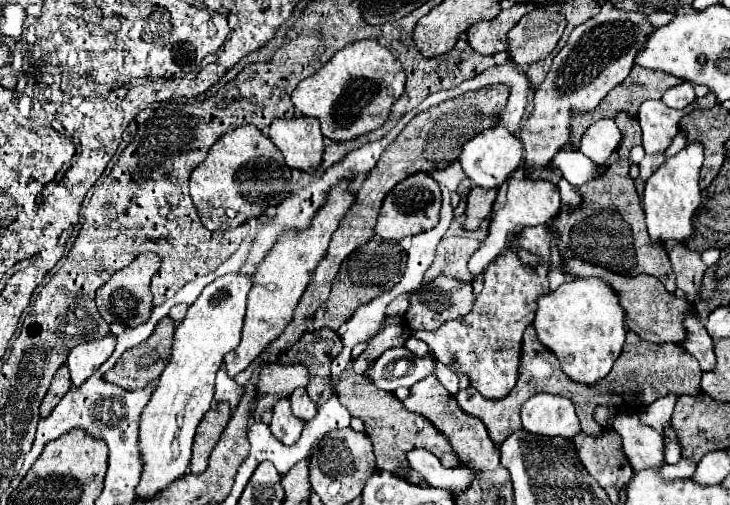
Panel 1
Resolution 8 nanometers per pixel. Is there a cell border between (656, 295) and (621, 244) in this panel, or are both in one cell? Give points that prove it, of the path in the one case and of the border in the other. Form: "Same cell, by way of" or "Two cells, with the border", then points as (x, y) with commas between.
Two cells, with the border (586, 261), (629, 277), (655, 277), (656, 280), (663, 284), (667, 293), (678, 296), (683, 295)

